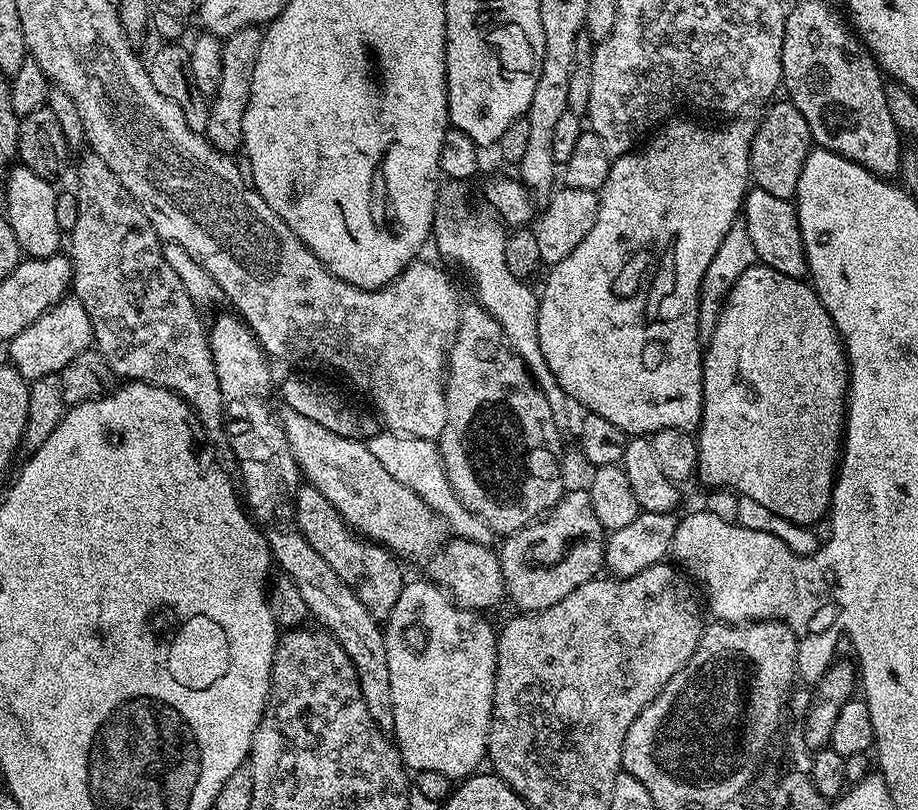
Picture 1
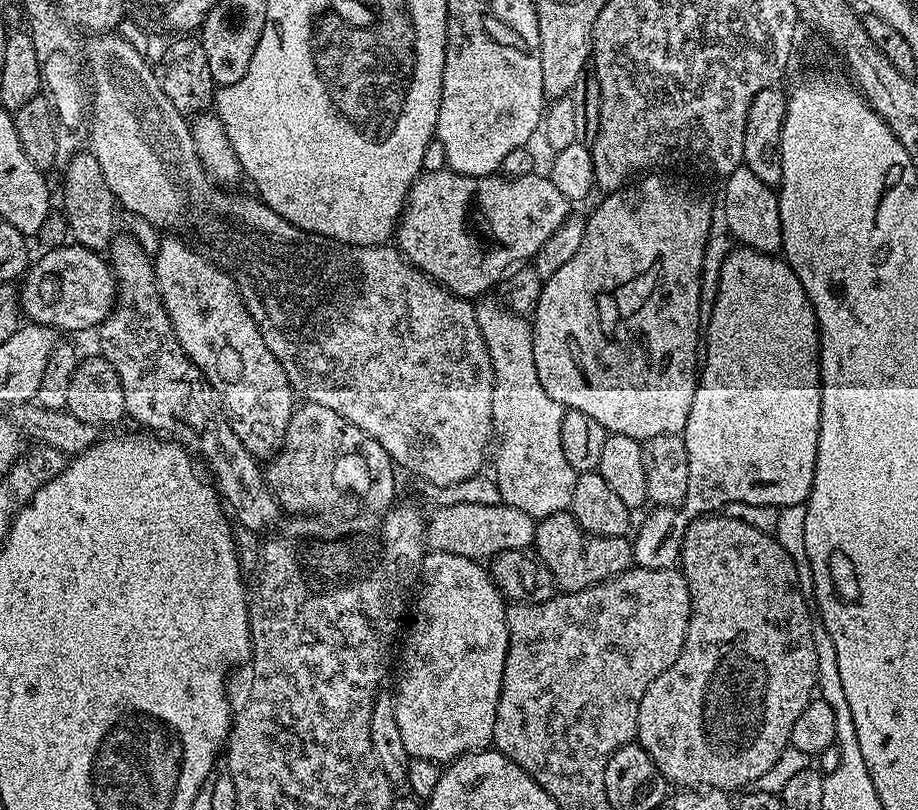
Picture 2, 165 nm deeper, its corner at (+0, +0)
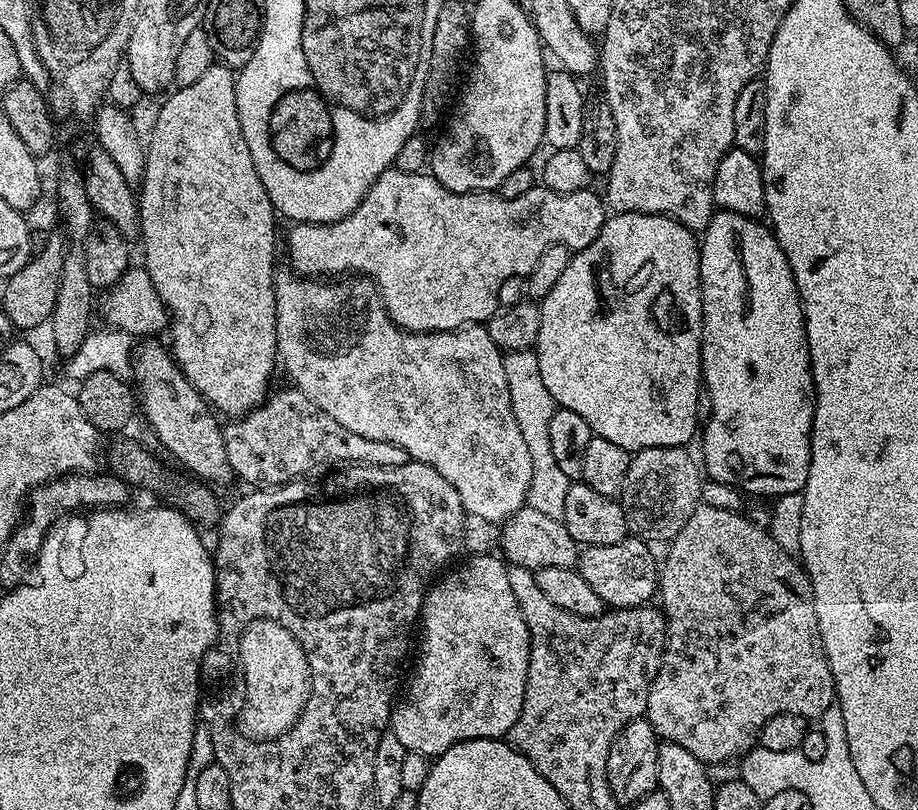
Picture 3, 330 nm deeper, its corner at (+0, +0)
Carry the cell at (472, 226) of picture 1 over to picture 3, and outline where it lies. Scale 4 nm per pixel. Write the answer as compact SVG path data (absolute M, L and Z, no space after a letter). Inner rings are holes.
M535 351L510 352L504 357L506 370L506 390L510 390L510 406L514 410L514 422L522 431L522 440L526 442L531 460L531 484L526 501L527 507L541 511L555 520L563 519L563 507L566 506L566 492L572 481L559 469L550 449L550 418L557 410L557 402L546 390L542 382L542 370L538 370L538 358Z

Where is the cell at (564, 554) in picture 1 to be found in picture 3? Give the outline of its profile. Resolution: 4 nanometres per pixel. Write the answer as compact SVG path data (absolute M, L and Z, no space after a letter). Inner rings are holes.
M639 538L614 542L614 546L584 546L578 552L578 570L609 609L643 608L658 592L658 560L648 548Z

